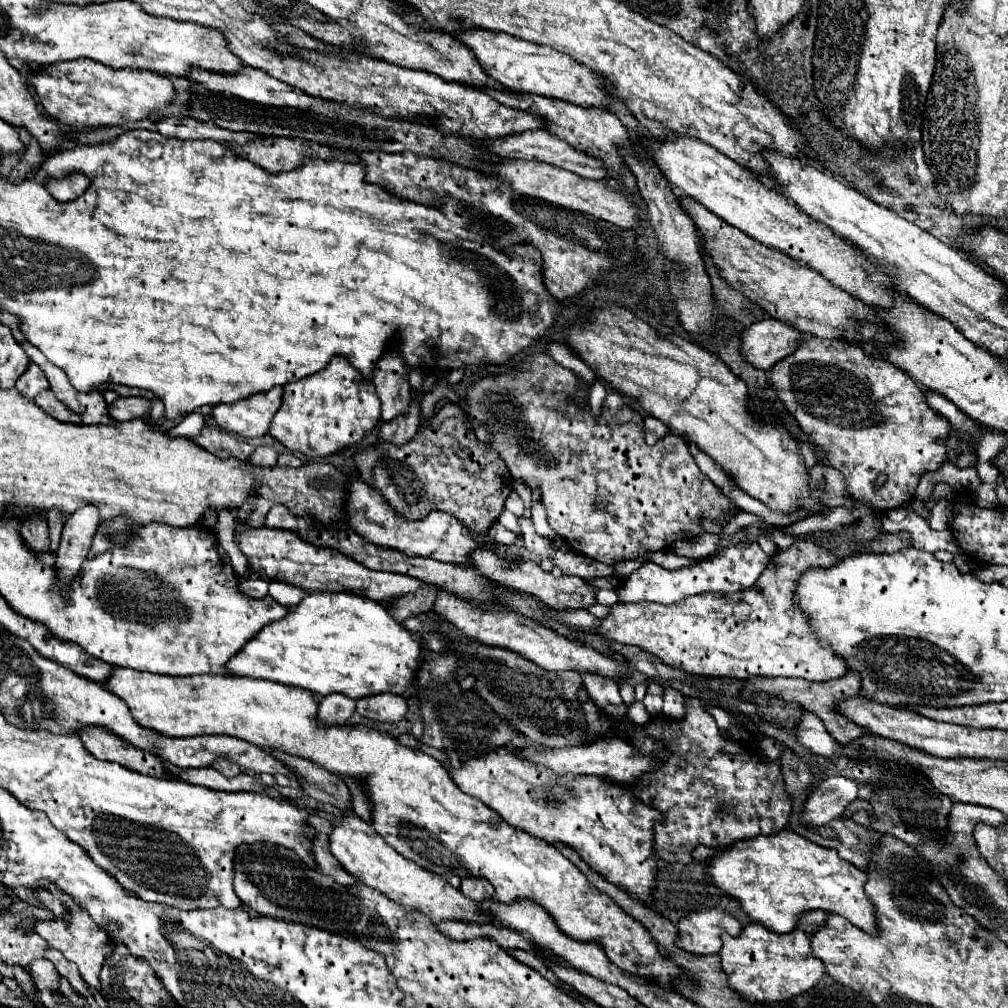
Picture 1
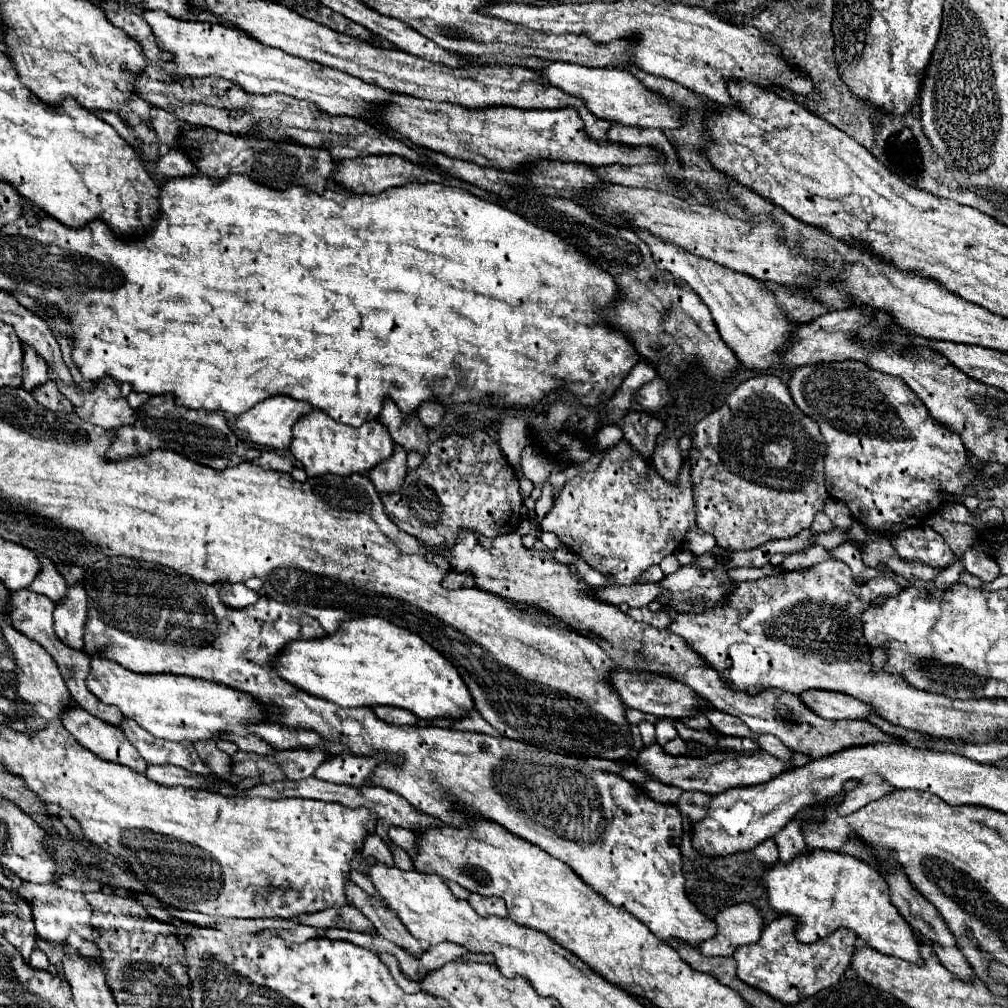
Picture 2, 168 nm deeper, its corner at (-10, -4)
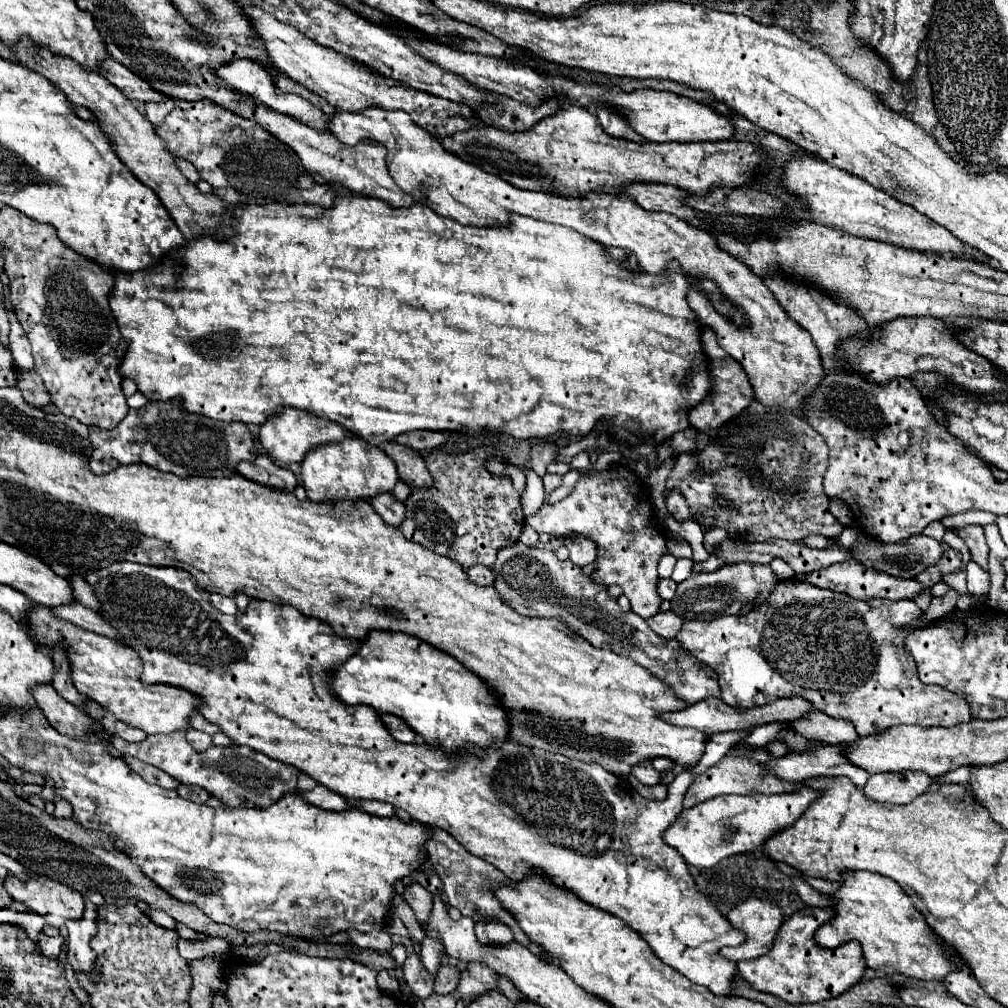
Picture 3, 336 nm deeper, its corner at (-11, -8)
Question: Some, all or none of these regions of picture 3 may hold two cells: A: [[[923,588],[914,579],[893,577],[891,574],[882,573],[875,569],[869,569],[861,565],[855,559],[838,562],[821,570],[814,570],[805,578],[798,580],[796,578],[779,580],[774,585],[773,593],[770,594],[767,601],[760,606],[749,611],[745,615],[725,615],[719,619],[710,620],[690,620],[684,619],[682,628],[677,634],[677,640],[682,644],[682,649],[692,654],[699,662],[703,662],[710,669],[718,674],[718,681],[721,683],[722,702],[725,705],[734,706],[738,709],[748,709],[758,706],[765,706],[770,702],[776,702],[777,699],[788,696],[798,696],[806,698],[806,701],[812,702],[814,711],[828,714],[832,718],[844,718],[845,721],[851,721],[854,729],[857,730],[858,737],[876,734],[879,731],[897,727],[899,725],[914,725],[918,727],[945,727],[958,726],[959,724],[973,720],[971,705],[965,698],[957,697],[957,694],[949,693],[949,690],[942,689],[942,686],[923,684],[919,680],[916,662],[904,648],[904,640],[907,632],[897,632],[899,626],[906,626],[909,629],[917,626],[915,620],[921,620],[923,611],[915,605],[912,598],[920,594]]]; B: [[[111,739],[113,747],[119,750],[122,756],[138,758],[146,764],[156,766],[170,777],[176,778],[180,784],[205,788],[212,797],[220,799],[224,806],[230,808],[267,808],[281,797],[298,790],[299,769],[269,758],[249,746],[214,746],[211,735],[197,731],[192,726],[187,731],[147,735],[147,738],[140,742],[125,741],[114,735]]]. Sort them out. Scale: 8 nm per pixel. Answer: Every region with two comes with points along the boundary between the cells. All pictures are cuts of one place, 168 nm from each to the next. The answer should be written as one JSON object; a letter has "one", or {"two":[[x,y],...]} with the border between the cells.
{"A":{"two":[[801,580],[859,599],[911,599]]},"B":{"two":[[186,731],[185,738],[193,748],[203,750],[213,745]]}}

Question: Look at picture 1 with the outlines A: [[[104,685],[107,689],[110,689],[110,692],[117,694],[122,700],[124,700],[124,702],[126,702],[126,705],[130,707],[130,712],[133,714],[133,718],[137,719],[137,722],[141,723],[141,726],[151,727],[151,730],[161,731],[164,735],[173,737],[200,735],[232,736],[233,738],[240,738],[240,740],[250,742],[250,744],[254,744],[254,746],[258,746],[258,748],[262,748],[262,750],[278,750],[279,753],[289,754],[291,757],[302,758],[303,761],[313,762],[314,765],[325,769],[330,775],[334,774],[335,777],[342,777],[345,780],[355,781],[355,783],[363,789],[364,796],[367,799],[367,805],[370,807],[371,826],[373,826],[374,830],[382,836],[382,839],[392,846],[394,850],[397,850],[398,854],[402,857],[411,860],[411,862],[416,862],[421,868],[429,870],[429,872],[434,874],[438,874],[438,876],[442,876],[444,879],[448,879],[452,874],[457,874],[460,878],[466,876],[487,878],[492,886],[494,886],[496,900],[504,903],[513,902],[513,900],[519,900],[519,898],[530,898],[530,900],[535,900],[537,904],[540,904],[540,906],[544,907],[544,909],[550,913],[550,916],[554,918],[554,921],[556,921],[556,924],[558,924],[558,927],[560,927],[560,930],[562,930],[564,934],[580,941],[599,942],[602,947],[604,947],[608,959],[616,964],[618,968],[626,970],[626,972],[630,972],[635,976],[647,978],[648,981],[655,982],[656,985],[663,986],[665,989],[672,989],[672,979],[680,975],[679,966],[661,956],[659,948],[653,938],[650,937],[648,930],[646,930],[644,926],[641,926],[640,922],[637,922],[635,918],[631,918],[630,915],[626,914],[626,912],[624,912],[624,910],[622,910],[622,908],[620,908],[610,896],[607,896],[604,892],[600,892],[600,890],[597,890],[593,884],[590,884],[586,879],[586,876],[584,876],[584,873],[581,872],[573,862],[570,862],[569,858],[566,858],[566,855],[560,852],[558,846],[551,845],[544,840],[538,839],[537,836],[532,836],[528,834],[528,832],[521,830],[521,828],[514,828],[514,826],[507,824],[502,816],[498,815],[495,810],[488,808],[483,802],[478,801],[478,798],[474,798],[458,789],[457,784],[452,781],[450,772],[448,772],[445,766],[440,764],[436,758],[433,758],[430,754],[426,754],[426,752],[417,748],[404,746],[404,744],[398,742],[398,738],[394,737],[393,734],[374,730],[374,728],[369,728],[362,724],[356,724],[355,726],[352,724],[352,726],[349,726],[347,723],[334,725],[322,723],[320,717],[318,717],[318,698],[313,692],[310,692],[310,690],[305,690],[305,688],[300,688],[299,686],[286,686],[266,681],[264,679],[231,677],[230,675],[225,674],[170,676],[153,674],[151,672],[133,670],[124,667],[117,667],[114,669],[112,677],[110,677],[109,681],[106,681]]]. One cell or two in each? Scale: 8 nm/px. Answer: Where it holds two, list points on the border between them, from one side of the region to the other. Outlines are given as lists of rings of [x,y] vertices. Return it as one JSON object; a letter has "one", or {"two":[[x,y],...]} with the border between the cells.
{"A":"one"}

